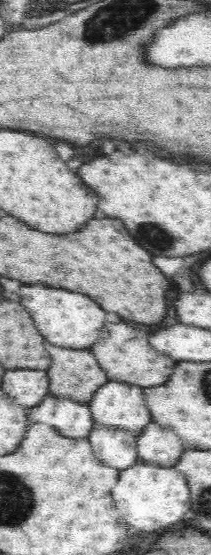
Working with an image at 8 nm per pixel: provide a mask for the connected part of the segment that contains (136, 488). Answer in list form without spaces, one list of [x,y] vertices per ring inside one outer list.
[[[140,460],[119,472],[120,478],[114,486],[112,496],[116,508],[130,526],[136,526],[138,530],[146,528],[144,532],[152,532],[158,528],[178,524],[190,510],[190,489],[186,477],[174,467],[166,468]]]

